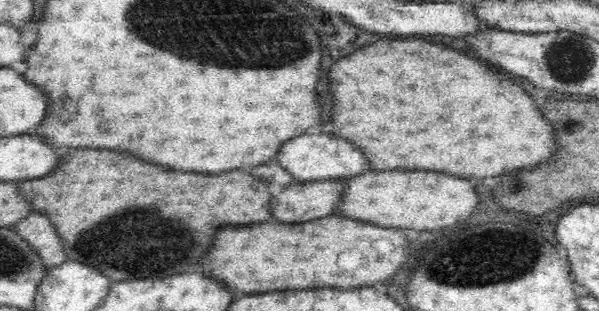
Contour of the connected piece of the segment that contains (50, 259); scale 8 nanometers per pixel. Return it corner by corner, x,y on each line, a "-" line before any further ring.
38,210
32,212
26,219
17,223
16,230
34,246
34,250
40,255
48,269
69,260
64,248
64,239
56,231
54,223
50,221
46,212

